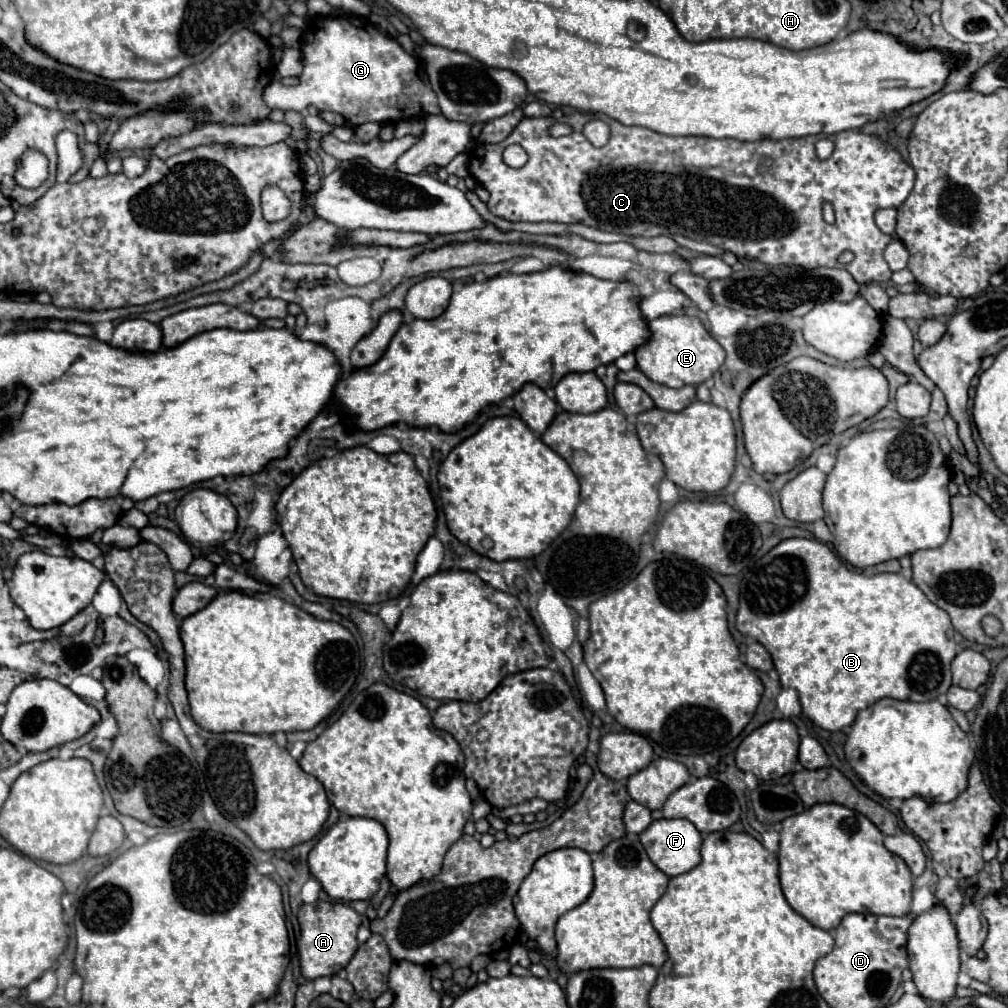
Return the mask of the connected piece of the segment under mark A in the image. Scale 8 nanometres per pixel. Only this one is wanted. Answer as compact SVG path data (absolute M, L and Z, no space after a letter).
M317 901L303 905L299 911L300 938L297 941L301 975L305 979L337 975L357 951L357 929L361 925L359 913L345 903Z

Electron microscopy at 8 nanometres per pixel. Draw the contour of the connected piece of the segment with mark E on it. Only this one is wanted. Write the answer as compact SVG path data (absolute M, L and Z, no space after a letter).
M665 315L649 321L651 339L649 343L635 349L637 367L655 383L665 387L685 387L699 385L707 381L725 361L725 349L711 337L697 317L689 315Z

